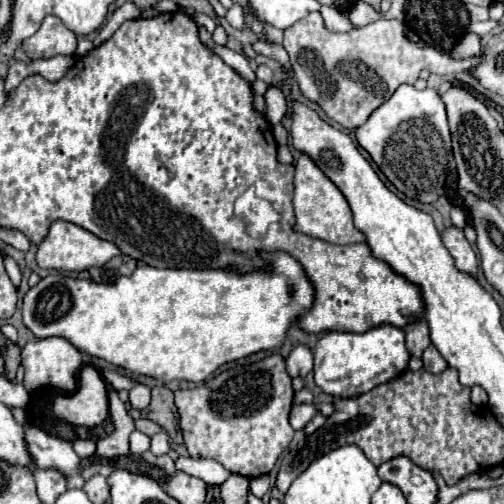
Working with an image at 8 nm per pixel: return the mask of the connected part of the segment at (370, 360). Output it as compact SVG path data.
M382 324L364 334L326 332L314 348L314 382L322 392L338 398L356 398L376 384L400 376L408 368L410 354L404 346L404 332L396 326Z

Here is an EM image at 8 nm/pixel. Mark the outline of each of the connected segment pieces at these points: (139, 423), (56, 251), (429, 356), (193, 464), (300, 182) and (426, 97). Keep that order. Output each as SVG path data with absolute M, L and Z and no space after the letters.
M142 418L134 420L134 426L136 426L136 430L140 430L140 432L144 432L144 434L148 434L148 436L154 436L156 432L162 430L156 422L152 422L152 420L142 420Z
M56 220L50 226L50 232L46 236L46 240L38 246L38 254L36 254L36 262L40 268L54 268L54 270L74 270L74 272L82 272L88 270L92 266L104 266L110 258L118 256L120 248L116 248L116 244L100 240L98 236L94 236L92 232L66 222L66 220Z
M428 346L422 354L422 362L424 362L424 370L426 372L432 372L432 374L438 374L438 372L444 372L448 368L446 360L440 356L440 352L436 352L434 346Z
M178 458L176 468L180 468L182 472L186 472L190 476L202 478L210 486L222 486L230 476L230 472L212 458L196 458L196 460L194 458Z
M300 156L296 162L296 176L294 176L294 214L296 214L296 230L304 232L312 238L326 240L330 244L358 244L366 242L366 236L356 230L352 220L352 210L342 196L342 192L336 188L330 178L324 176L324 172L308 158Z
M402 84L390 100L356 128L356 140L400 192L408 198L420 198L420 202L436 202L448 172L456 166L444 102L436 90L416 90L410 84Z

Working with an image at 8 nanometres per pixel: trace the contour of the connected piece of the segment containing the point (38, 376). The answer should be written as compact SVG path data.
M44 338L44 340L32 340L22 348L22 366L24 366L24 388L28 392L50 386L60 388L64 392L76 390L76 374L82 368L82 354L64 338Z

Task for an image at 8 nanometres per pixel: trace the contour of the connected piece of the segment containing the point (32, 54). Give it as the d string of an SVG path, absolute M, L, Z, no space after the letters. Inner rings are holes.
M46 16L40 30L30 38L22 40L22 48L30 60L52 58L52 56L74 56L76 34L68 30L56 16Z

